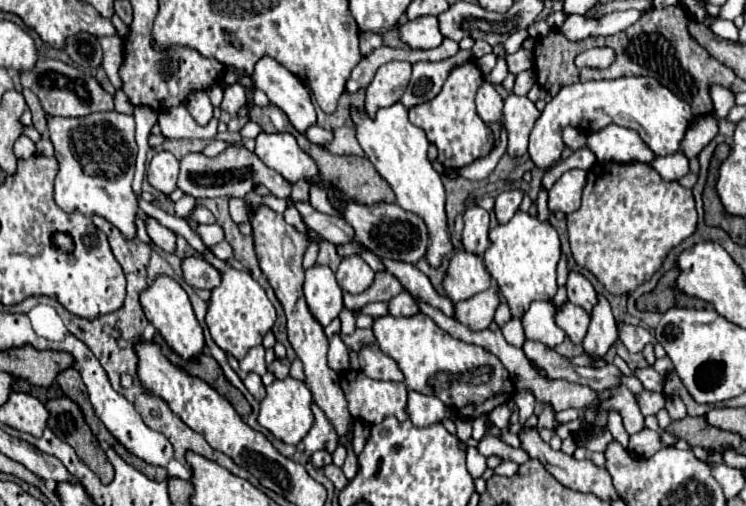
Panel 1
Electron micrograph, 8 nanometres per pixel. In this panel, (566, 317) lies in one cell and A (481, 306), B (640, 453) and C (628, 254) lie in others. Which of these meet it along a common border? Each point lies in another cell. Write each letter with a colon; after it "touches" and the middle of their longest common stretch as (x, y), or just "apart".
A: apart
B: apart
C: apart

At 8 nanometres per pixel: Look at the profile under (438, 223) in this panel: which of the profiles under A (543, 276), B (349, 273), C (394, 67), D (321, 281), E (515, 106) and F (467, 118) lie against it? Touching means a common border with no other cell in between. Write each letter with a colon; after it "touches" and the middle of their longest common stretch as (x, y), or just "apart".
A: apart
B: apart
C: touches (377, 110)
D: apart
E: apart
F: touches (418, 127)

